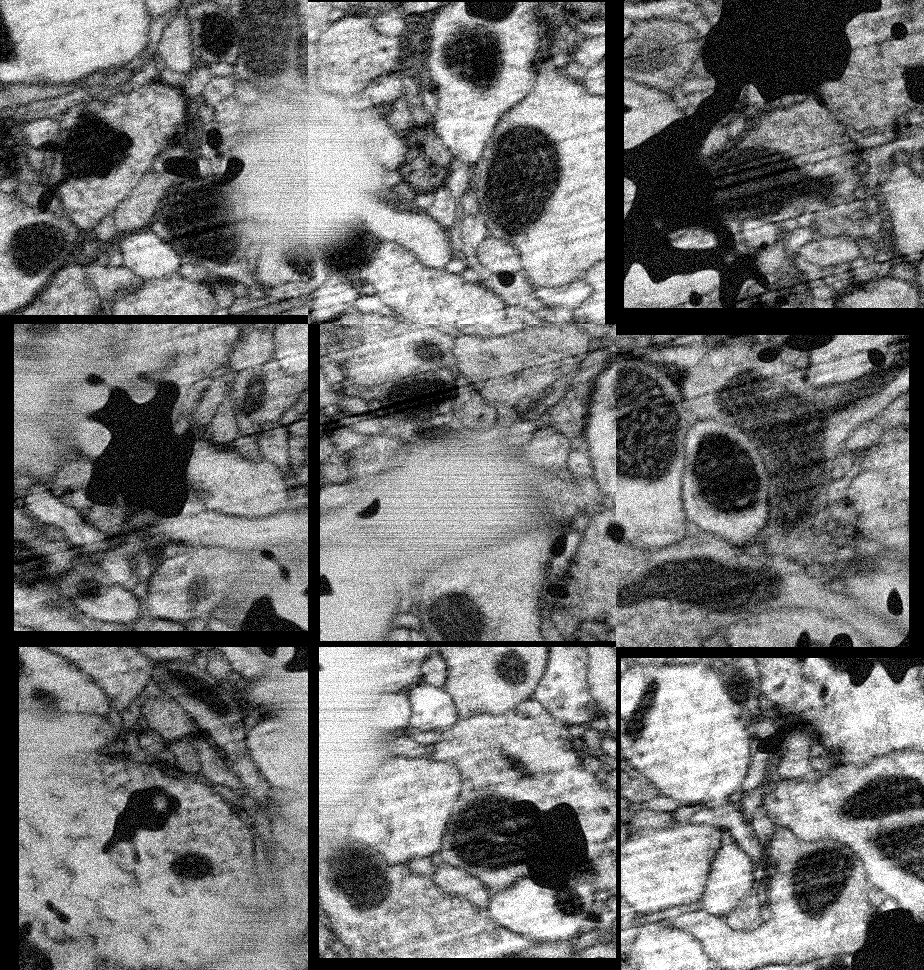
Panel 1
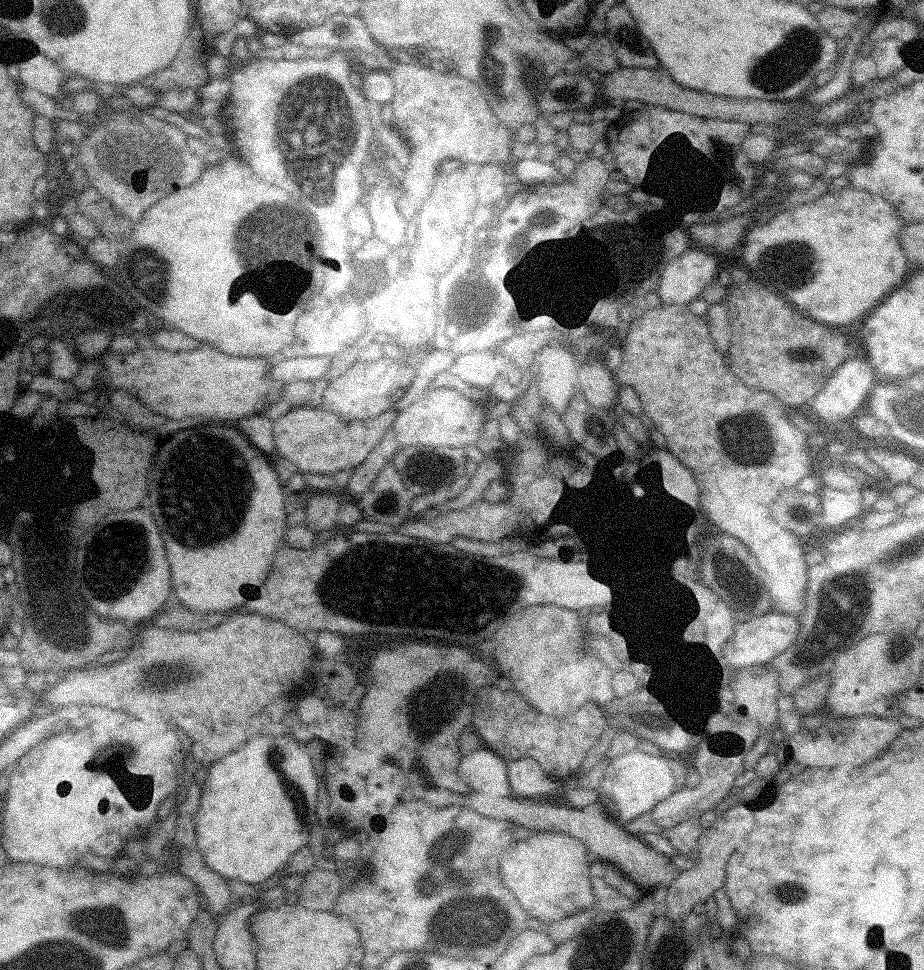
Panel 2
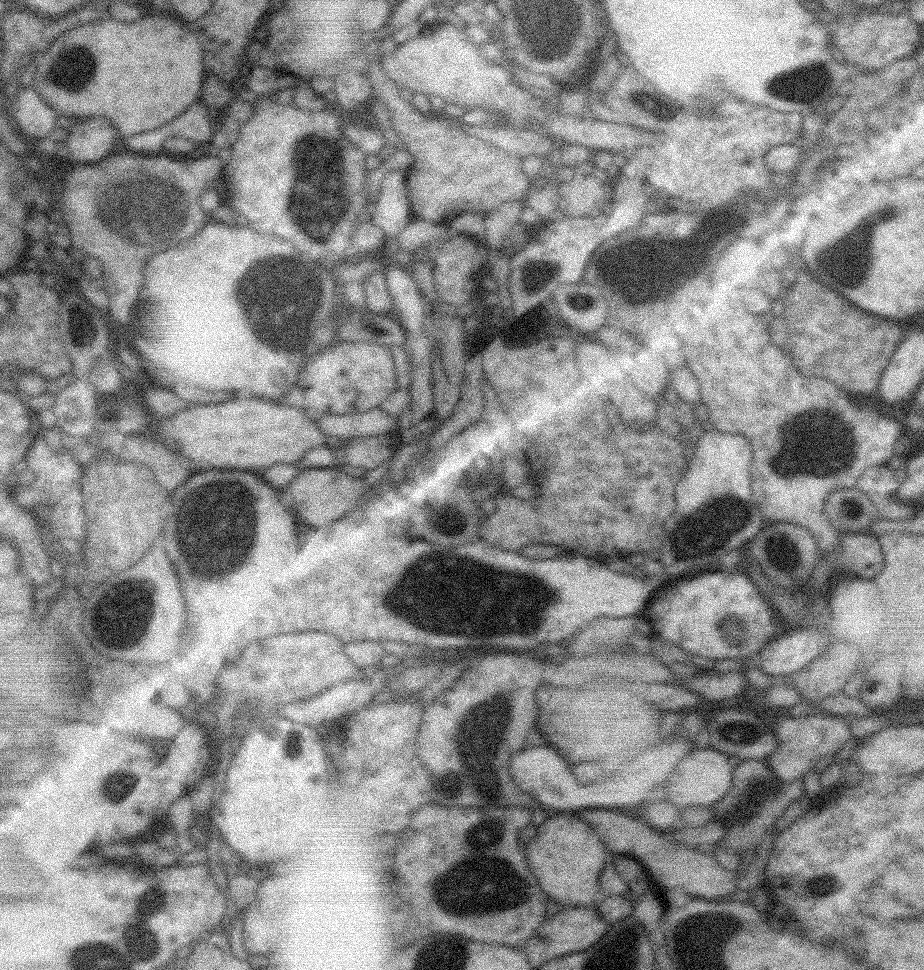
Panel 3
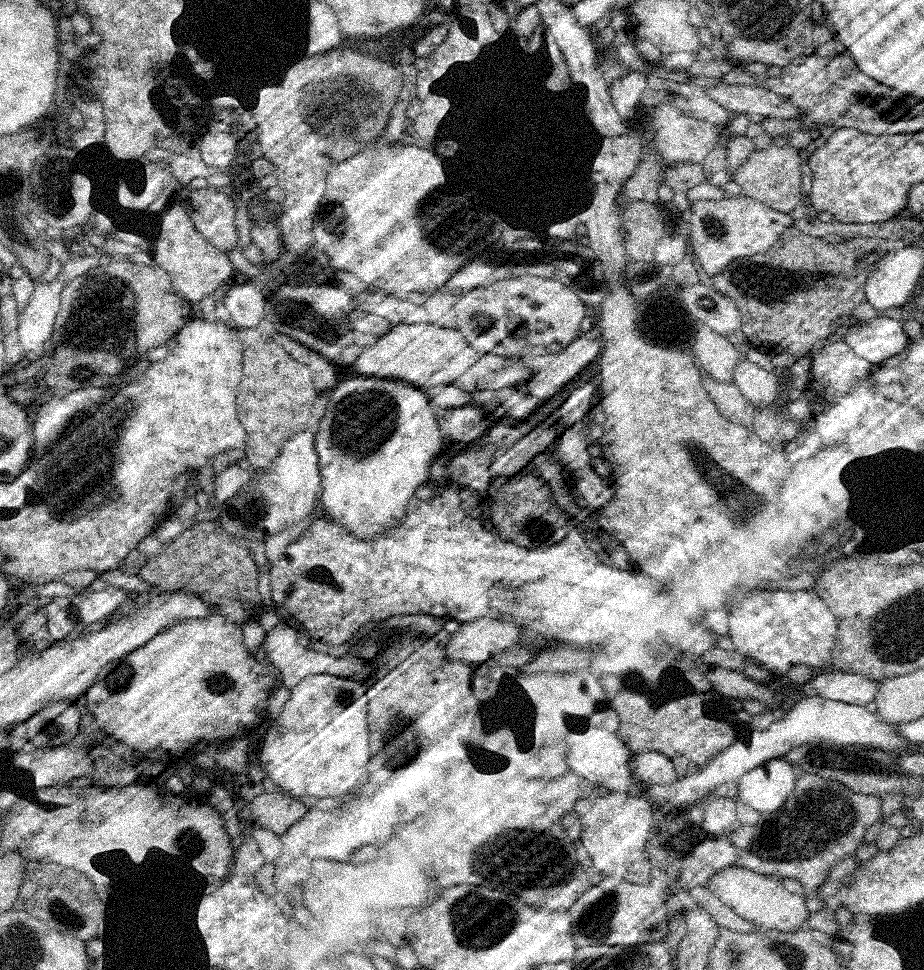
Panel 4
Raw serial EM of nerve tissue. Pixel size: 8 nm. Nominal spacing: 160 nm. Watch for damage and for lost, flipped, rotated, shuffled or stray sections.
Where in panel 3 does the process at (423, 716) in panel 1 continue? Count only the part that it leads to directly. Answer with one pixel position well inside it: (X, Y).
(541, 772)

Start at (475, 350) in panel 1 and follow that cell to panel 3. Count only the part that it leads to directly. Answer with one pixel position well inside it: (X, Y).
(323, 498)

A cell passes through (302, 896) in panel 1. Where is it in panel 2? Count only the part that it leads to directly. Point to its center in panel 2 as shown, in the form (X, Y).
(710, 875)

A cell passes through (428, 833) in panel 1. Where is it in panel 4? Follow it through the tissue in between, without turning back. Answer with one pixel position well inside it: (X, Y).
(616, 829)

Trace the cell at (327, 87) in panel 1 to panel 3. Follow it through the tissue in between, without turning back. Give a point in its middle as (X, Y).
(452, 174)

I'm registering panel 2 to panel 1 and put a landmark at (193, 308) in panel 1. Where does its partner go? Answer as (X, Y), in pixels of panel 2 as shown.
(640, 360)

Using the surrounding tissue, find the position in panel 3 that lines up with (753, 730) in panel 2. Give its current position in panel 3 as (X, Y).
(812, 741)

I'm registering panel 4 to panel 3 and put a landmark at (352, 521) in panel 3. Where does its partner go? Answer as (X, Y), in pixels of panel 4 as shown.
(453, 491)

